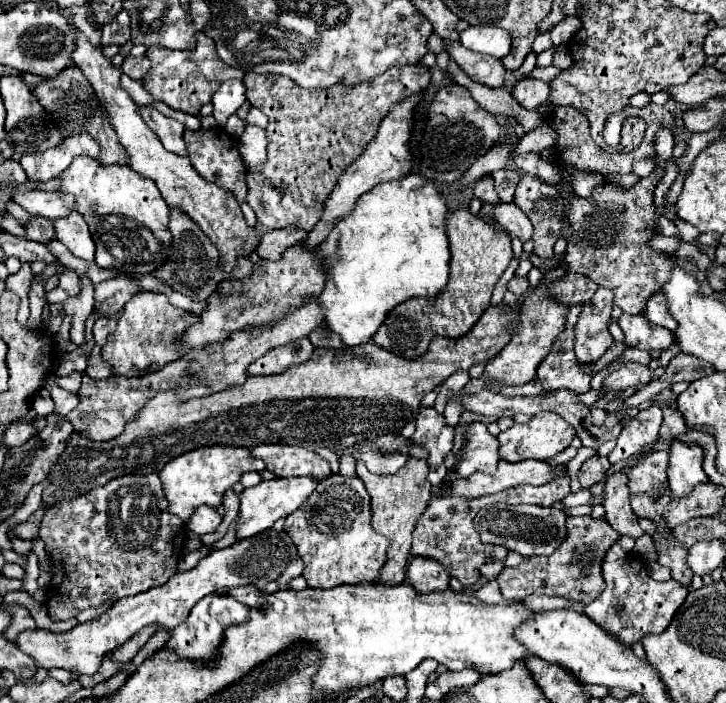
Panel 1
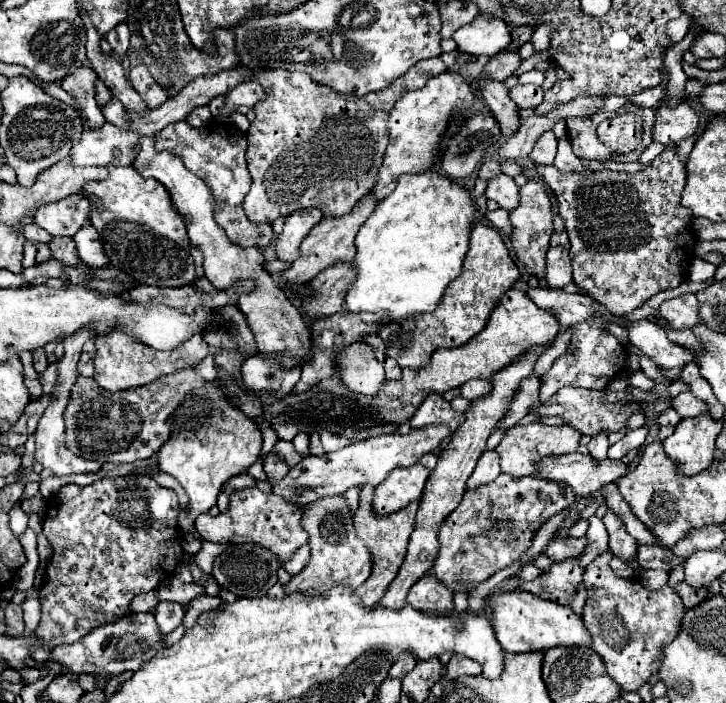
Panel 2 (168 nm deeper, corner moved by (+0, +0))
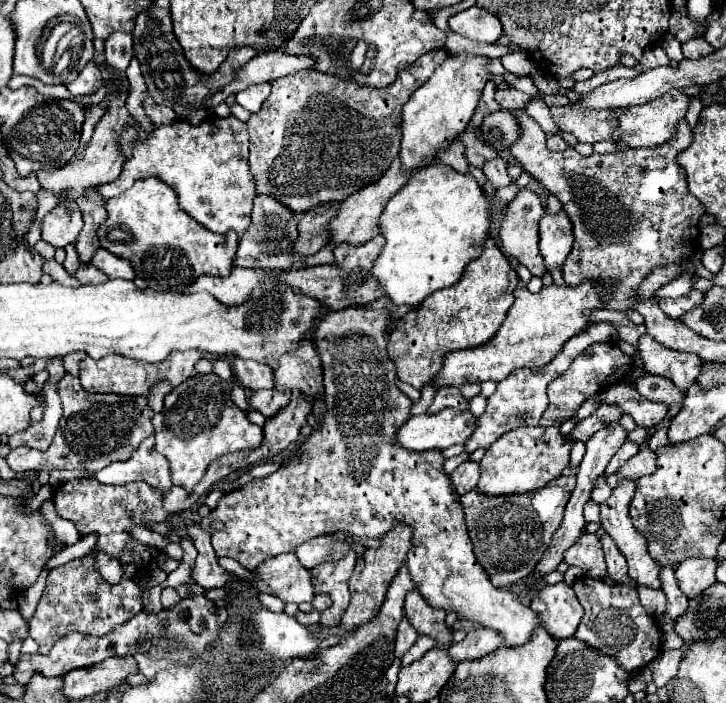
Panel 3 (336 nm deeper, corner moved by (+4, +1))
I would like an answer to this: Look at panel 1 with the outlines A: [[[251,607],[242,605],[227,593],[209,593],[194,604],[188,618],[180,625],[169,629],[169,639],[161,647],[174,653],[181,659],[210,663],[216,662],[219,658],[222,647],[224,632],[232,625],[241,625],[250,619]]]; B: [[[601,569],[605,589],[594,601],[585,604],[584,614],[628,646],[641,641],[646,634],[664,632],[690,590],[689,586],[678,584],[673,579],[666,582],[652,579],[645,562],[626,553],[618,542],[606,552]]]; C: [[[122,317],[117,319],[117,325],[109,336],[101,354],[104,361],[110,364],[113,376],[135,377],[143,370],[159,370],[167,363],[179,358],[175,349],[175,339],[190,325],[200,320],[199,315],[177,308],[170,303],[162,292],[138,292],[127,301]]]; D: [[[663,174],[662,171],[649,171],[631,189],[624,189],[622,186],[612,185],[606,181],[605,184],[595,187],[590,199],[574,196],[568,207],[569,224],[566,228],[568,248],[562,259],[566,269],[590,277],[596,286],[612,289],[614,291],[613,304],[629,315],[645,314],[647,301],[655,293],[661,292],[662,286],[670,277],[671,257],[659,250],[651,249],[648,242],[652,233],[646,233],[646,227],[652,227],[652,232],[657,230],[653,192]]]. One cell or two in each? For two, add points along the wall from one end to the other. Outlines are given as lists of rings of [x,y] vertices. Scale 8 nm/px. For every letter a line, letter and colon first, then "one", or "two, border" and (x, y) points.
A: one
B: one
C: one
D: one

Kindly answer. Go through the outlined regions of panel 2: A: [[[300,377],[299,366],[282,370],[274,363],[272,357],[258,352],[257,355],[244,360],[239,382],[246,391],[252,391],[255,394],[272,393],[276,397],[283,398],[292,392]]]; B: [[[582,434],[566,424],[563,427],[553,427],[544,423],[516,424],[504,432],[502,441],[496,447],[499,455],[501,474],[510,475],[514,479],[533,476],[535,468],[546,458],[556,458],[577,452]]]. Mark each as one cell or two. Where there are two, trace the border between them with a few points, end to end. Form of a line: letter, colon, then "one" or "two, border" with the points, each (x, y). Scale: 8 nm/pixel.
A: one
B: one

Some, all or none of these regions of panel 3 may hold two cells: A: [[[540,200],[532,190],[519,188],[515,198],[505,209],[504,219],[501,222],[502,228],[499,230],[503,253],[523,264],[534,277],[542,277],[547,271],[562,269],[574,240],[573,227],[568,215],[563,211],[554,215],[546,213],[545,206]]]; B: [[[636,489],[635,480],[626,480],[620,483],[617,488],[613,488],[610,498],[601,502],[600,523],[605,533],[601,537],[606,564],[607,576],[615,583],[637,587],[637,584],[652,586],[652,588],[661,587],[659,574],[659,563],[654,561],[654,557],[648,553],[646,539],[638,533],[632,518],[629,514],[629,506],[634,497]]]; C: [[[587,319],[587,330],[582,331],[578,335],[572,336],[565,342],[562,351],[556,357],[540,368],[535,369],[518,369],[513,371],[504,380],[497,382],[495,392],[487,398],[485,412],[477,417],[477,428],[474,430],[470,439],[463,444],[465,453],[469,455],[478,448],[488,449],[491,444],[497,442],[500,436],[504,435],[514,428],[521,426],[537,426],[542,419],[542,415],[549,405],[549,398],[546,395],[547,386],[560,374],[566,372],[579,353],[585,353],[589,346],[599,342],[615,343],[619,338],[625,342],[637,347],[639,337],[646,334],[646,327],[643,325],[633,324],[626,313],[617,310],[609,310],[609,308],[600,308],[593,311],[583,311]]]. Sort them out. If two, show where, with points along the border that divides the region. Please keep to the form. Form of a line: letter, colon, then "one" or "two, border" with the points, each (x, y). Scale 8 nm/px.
A: two, border (545, 213), (538, 222), (538, 248), (542, 256), (543, 265), (547, 270)
B: two, border (604, 533), (610, 536), (625, 558), (627, 575), (637, 583)
C: two, border (588, 324), (606, 320), (619, 337)

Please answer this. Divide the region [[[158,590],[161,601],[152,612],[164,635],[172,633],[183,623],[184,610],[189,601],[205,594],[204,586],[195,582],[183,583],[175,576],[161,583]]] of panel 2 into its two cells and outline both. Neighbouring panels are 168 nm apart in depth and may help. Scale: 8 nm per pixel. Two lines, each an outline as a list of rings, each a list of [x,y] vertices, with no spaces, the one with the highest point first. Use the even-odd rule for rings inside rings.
[[[175,576],[161,583],[158,590],[160,600],[175,601],[175,603],[180,603],[185,607],[189,601],[205,594],[204,586],[195,582],[183,583]]]
[[[161,600],[152,612],[156,618],[156,623],[160,632],[164,635],[172,633],[181,623],[183,623],[185,606],[175,601]]]

